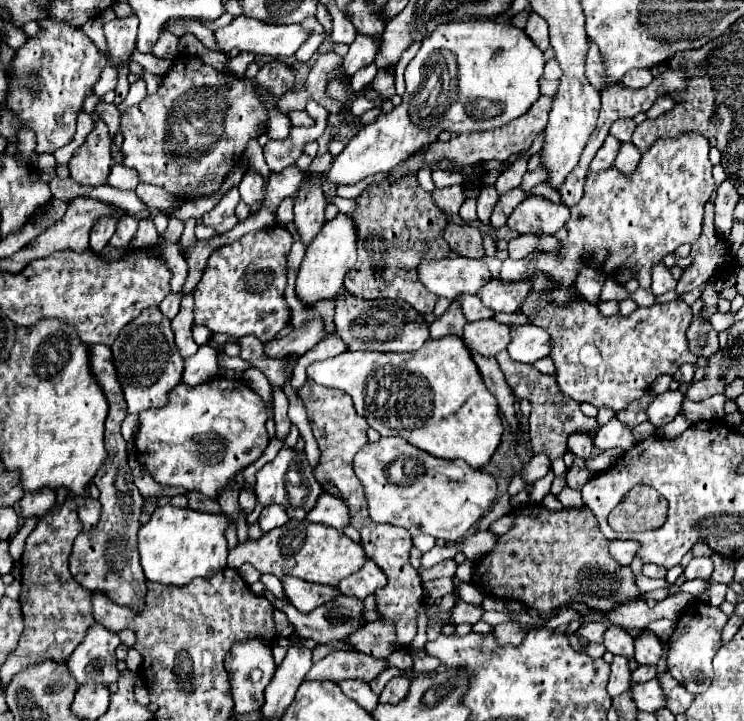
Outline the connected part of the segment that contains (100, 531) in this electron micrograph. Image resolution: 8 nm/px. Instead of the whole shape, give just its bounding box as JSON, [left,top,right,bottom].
[69,344,147,614]

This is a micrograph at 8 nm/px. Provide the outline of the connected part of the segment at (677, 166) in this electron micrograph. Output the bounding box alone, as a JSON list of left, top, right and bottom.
[501,132,715,288]

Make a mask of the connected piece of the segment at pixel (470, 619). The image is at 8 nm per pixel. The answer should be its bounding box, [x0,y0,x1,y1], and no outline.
[451,602,483,624]

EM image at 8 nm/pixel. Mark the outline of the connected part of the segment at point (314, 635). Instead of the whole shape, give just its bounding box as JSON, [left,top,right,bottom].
[291,592,367,644]

